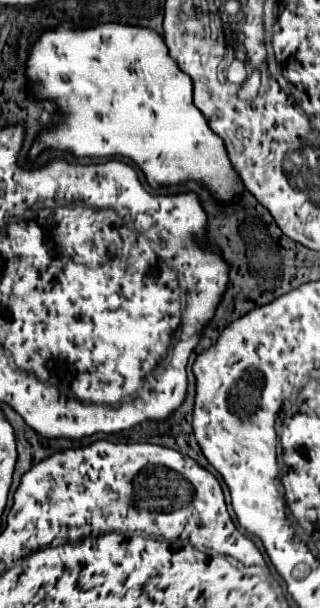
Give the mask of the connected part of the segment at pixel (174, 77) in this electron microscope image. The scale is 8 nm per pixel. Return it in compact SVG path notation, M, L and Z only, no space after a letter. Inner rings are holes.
M69 23L67 25L59 25L57 29L45 31L39 37L39 41L31 47L29 59L27 59L27 75L29 75L29 81L33 85L33 95L37 99L53 99L59 105L59 111L61 111L61 115L59 115L59 119L55 123L55 129L41 133L37 137L37 141L33 143L31 153L29 153L31 159L35 159L43 149L71 151L75 157L127 157L127 159L131 159L131 161L135 161L139 165L139 169L145 173L149 185L155 187L155 189L161 187L161 185L177 185L177 183L183 183L187 179L195 179L195 181L205 183L215 193L215 197L219 201L229 201L229 199L233 199L233 195L243 191L243 183L241 183L237 171L231 167L223 141L209 129L207 119L193 105L193 83L189 81L189 75L179 71L177 63L167 53L163 37L153 33L151 29L127 27L127 25L119 25L119 23L103 23L103 25L97 25L97 27L89 27L89 29L81 29L81 27L75 27L75 25L69 27Z

